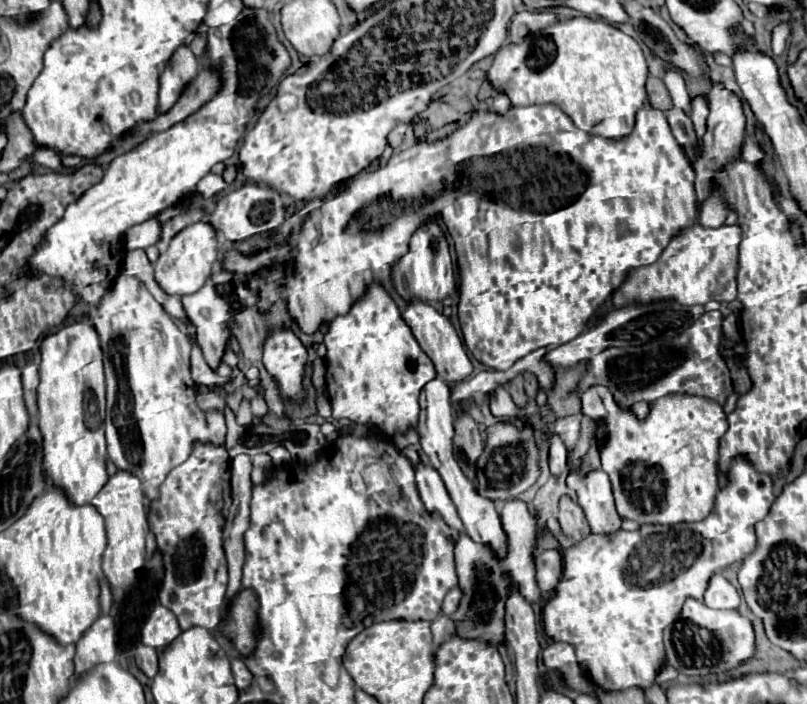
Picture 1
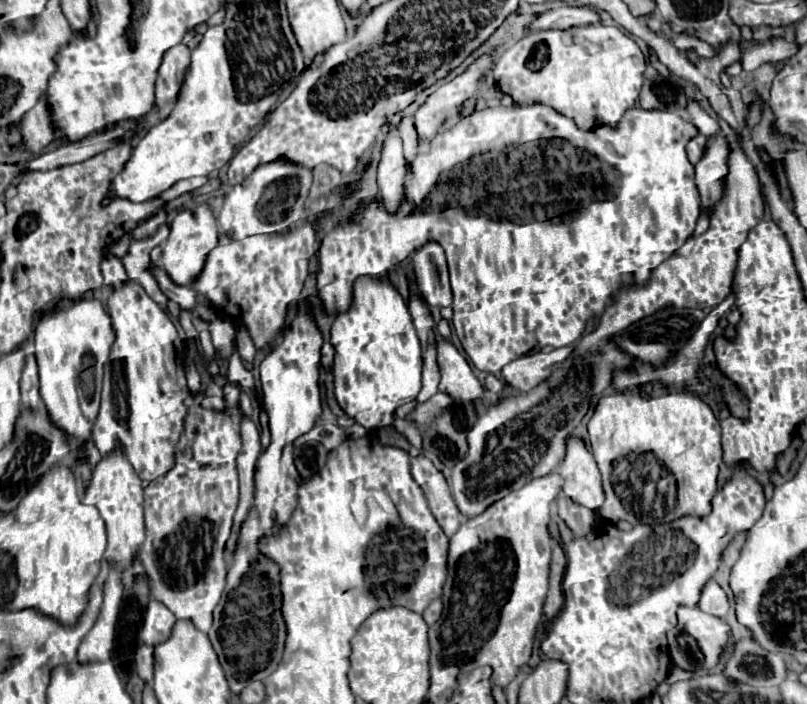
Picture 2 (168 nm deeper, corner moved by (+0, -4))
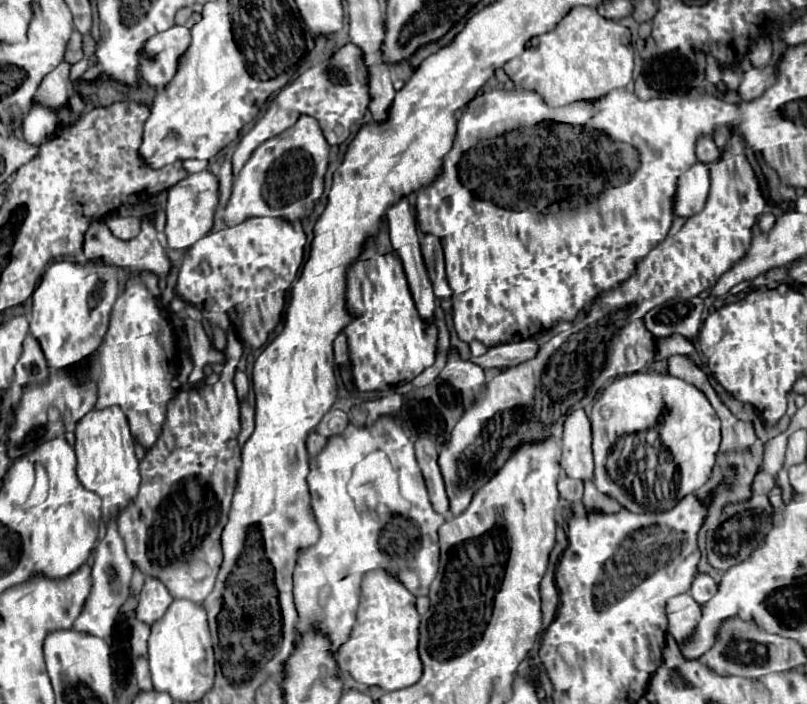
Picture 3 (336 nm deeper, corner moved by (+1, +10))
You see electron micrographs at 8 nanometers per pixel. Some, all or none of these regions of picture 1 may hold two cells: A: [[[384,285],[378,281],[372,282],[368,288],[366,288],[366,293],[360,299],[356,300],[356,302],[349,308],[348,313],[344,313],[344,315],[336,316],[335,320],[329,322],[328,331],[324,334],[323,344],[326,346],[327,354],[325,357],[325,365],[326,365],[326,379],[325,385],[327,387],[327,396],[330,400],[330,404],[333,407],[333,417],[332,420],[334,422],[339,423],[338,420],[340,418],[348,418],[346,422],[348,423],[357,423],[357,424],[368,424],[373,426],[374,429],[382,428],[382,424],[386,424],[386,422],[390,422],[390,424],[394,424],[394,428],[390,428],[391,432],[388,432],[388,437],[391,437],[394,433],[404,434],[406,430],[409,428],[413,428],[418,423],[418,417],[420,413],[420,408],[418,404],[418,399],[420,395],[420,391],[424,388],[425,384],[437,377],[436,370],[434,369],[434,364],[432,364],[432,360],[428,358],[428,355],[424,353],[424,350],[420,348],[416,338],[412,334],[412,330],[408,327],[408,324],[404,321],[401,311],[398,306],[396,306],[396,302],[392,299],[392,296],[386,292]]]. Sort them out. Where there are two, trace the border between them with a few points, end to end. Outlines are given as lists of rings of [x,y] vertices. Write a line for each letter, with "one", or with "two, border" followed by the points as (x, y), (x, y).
A: one

